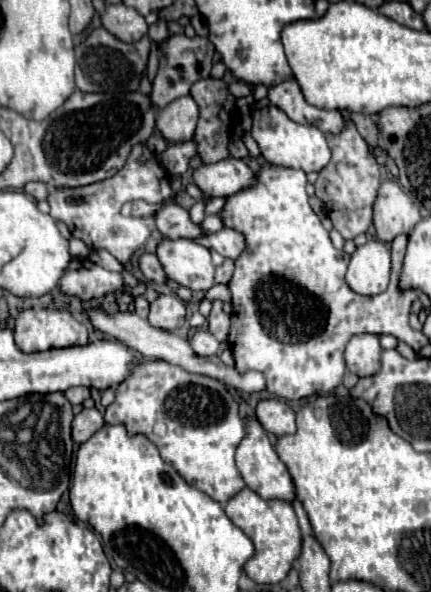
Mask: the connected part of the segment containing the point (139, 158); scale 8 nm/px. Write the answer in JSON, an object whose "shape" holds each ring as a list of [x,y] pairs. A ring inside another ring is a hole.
{"shape":[[[136,144],[128,156],[128,162],[112,178],[100,180],[98,184],[88,184],[86,188],[56,188],[48,196],[50,216],[62,220],[74,238],[82,240],[88,248],[104,248],[122,264],[126,264],[132,254],[140,252],[150,232],[156,228],[154,216],[148,218],[126,218],[120,214],[120,208],[128,200],[144,200],[148,204],[166,204],[170,198],[170,182],[166,180],[164,168],[158,164],[156,154],[144,144]]]}

